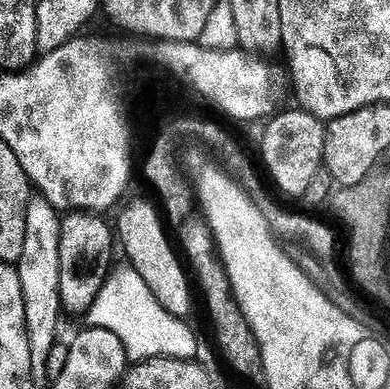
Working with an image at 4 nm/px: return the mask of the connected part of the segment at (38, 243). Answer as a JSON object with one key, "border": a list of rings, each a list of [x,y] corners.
{"border":[[[45,200],[33,201],[28,208],[28,231],[26,232],[26,248],[22,259],[22,281],[28,308],[28,335],[32,344],[32,353],[37,359],[50,357],[52,345],[56,342],[58,302],[55,297],[47,298],[44,294],[55,295],[60,282],[61,221],[62,218],[57,209]]]}

